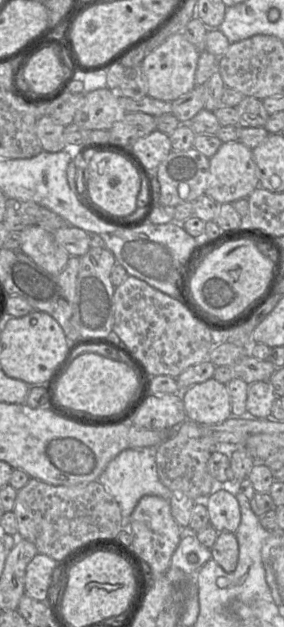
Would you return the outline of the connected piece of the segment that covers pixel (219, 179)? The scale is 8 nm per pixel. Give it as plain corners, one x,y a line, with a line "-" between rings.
239,141
223,143
210,157
205,194
218,204
247,198
259,187
260,172
252,149

